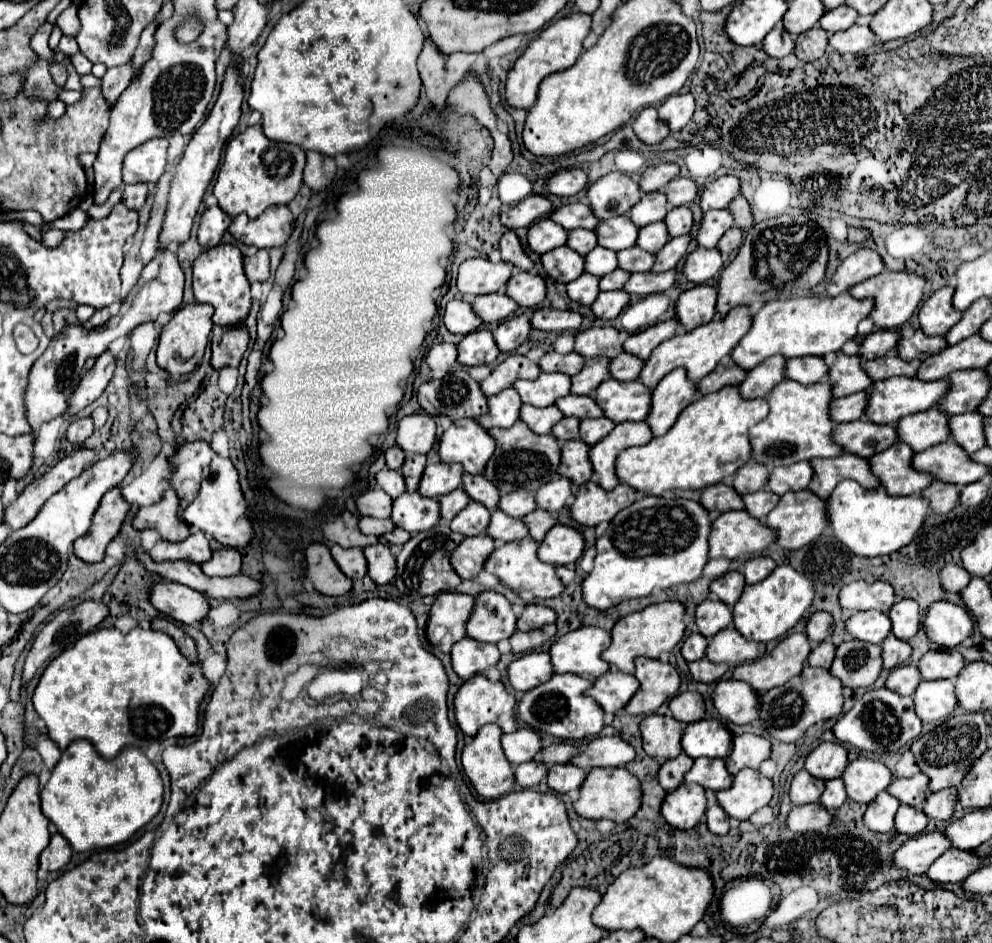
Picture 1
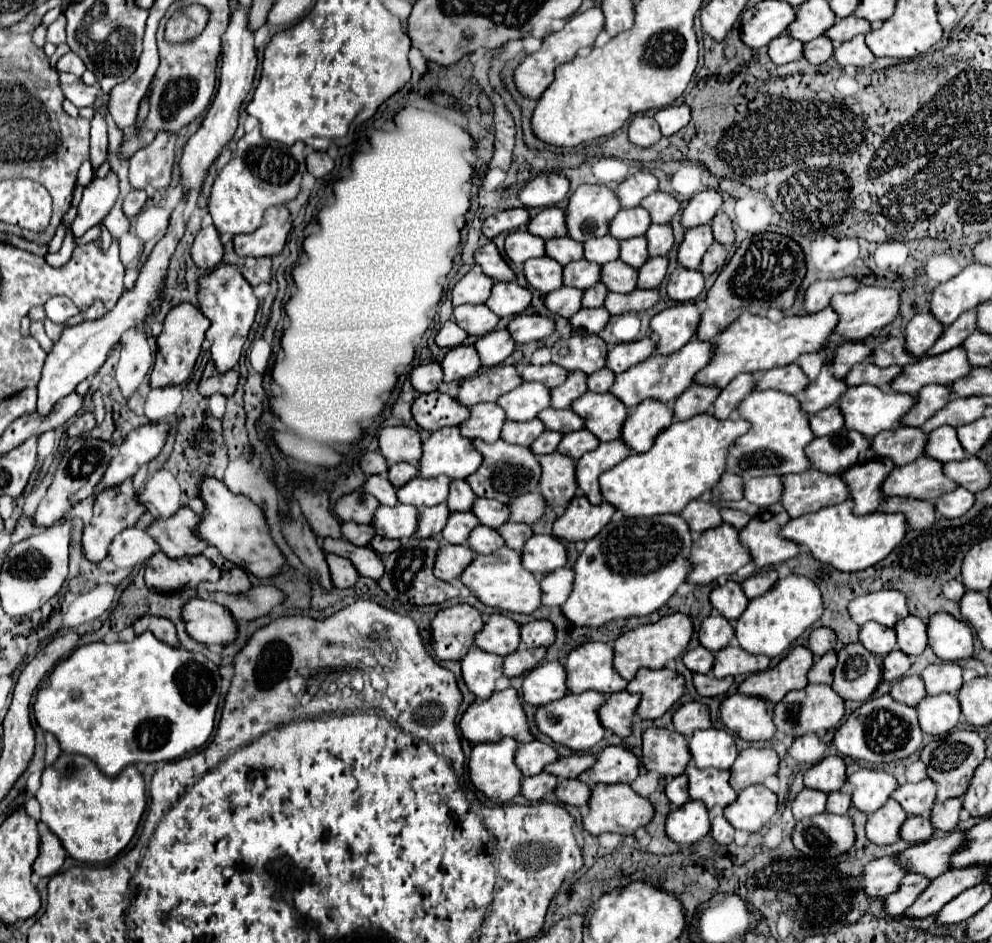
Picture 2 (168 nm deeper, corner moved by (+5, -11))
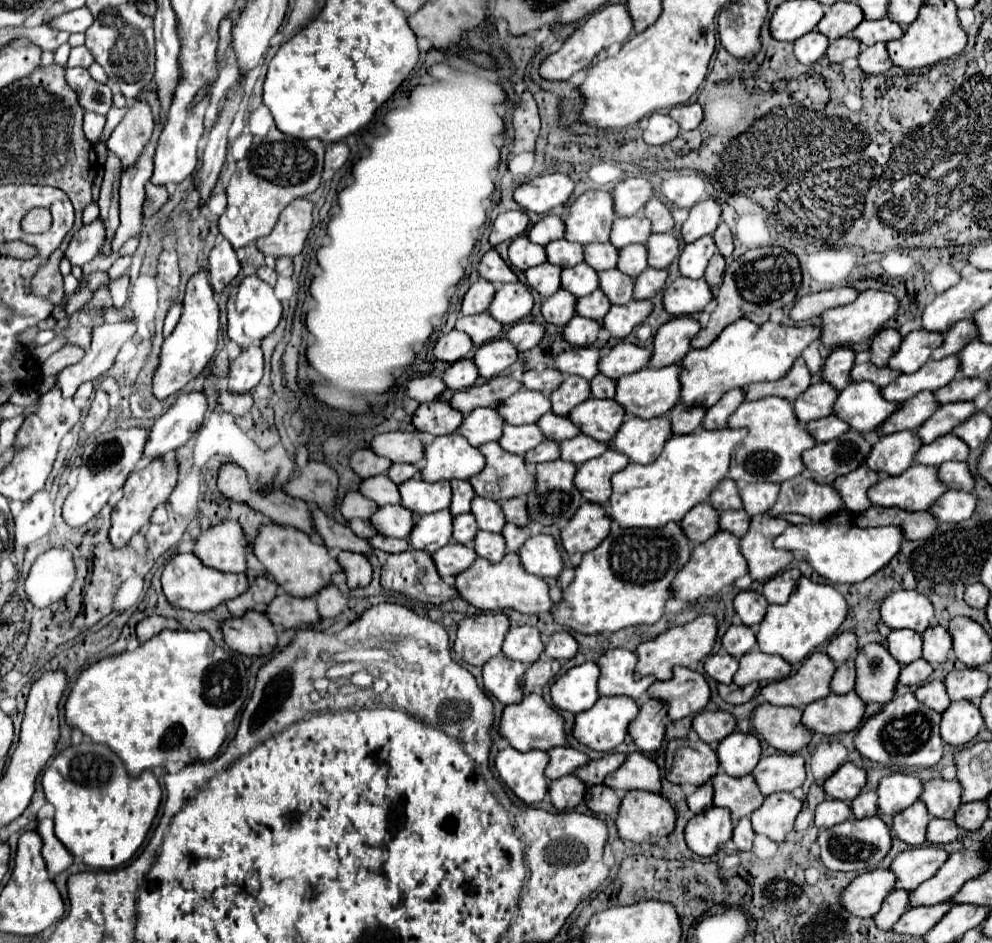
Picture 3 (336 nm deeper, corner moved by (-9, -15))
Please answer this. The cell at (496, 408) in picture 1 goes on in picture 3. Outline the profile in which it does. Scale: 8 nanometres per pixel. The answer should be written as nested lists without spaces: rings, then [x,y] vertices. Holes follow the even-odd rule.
[[[474,409],[464,417],[458,433],[462,433],[470,445],[478,447],[488,441],[500,441],[502,427],[504,419],[500,419],[500,413],[496,409]]]

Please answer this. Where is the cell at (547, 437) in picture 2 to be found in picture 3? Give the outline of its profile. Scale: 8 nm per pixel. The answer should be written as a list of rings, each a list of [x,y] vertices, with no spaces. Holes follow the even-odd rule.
[[[544,439],[536,449],[528,451],[528,453],[524,455],[524,459],[526,459],[526,463],[530,463],[530,465],[560,459],[560,443],[550,441],[550,439]]]

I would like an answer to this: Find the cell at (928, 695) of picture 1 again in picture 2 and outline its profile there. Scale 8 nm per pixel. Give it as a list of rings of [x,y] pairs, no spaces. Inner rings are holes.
[[[942,693],[936,697],[926,697],[918,703],[918,719],[920,727],[928,735],[944,735],[956,727],[962,711],[958,697],[950,693]]]

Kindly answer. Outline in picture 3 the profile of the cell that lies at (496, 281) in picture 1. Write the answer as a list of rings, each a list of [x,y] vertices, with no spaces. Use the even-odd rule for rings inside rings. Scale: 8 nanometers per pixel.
[[[478,279],[464,295],[462,315],[476,315],[488,311],[486,307],[492,303],[492,295],[496,295],[496,285],[486,279]]]

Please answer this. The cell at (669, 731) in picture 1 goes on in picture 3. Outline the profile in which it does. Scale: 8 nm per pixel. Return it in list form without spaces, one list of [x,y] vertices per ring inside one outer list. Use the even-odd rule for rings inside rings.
[[[674,745],[676,749],[668,749],[672,751],[672,755],[668,753],[668,761],[666,761],[666,779],[670,783],[676,783],[676,785],[682,785],[682,783],[692,783],[692,785],[704,785],[708,783],[708,779],[712,775],[718,773],[718,757],[714,753],[714,749],[708,747],[708,751],[702,751],[702,749],[692,749],[692,747],[684,747],[684,745]]]

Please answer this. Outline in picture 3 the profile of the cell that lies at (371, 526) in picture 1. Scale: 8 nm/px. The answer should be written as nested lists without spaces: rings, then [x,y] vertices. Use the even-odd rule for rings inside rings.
[[[352,519],[350,521],[350,529],[362,539],[372,539],[372,535],[378,535],[376,529],[372,527],[372,523],[370,521],[362,521],[362,519]]]

